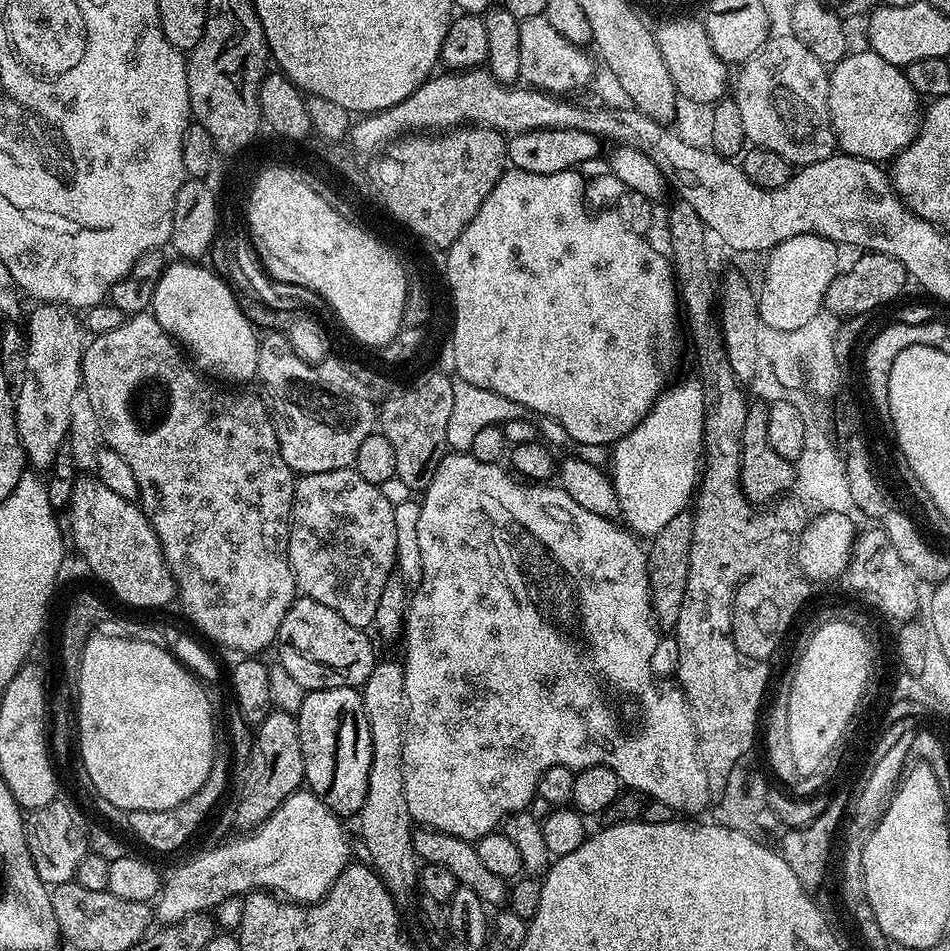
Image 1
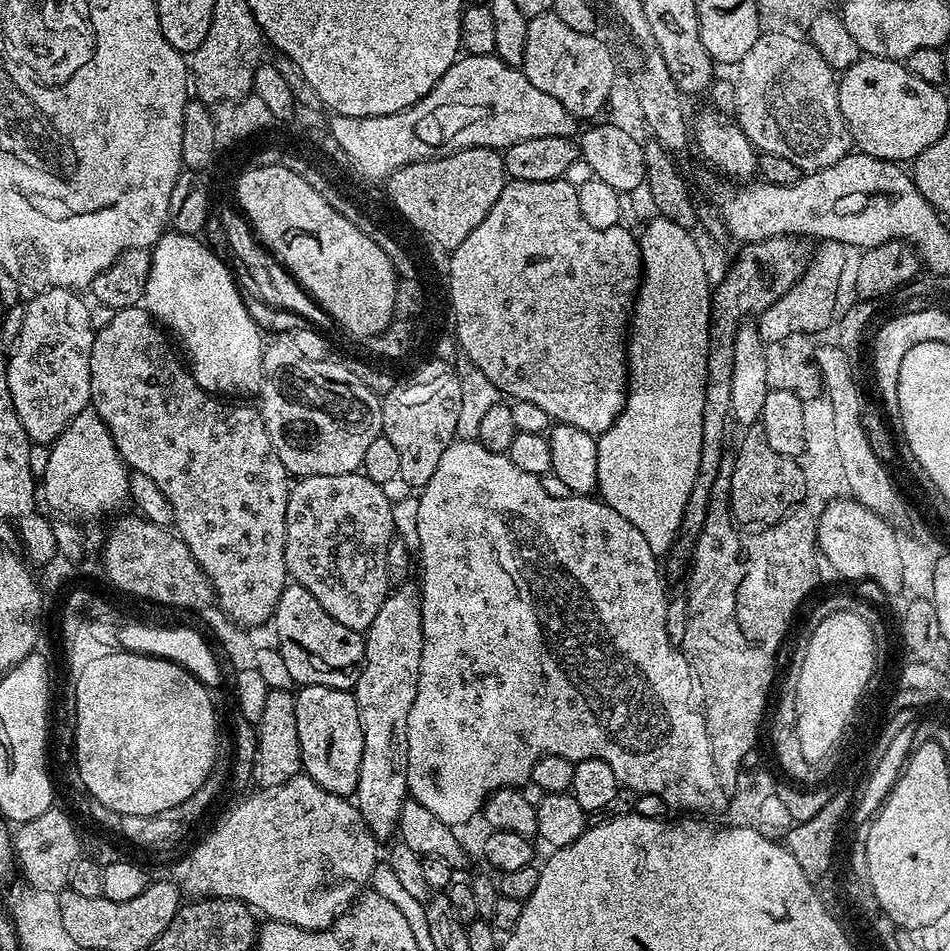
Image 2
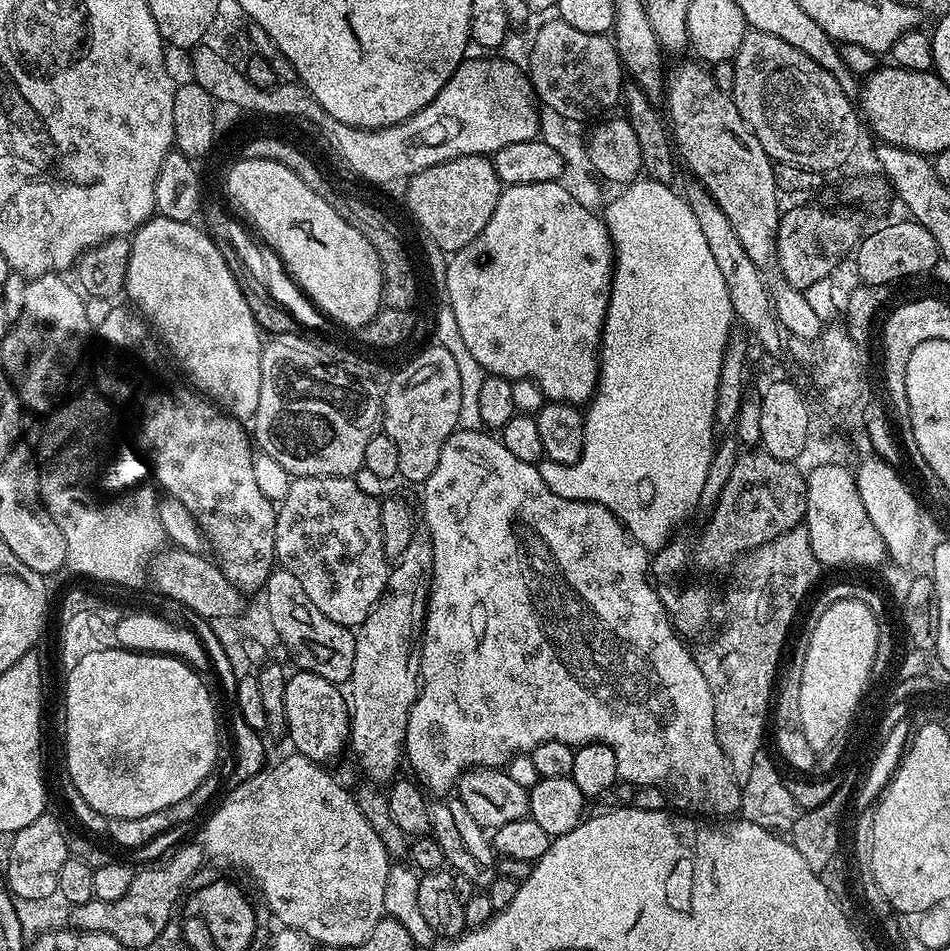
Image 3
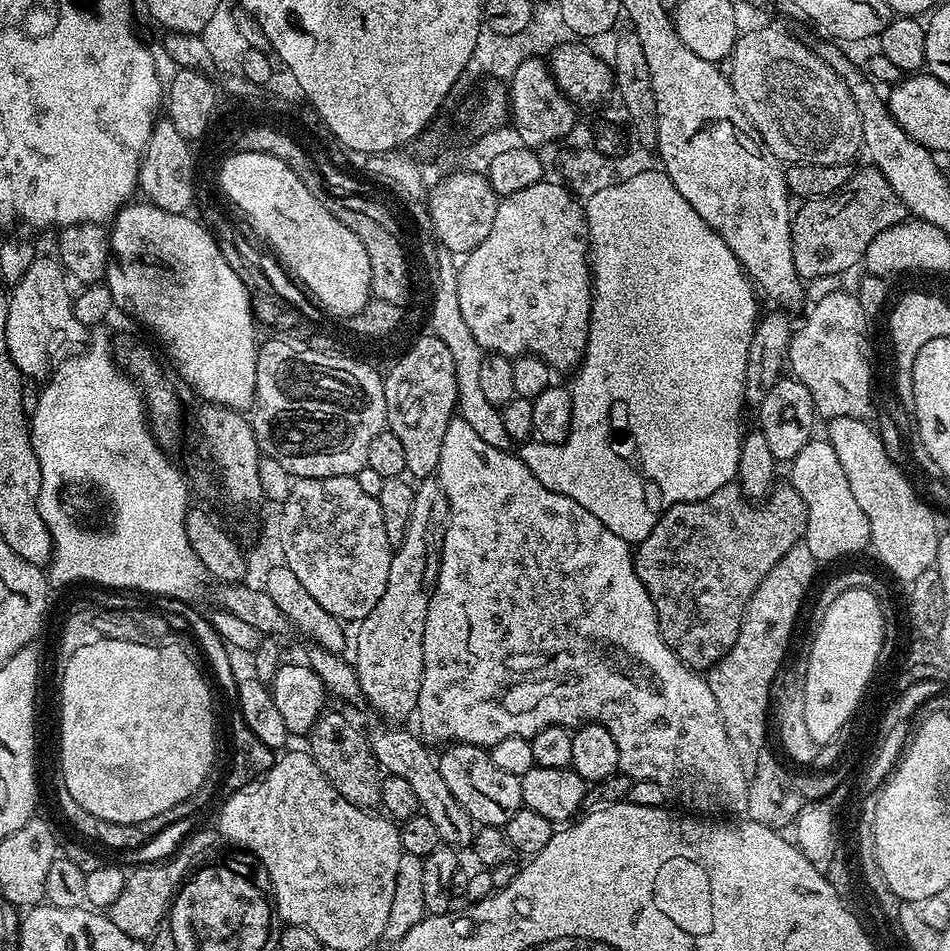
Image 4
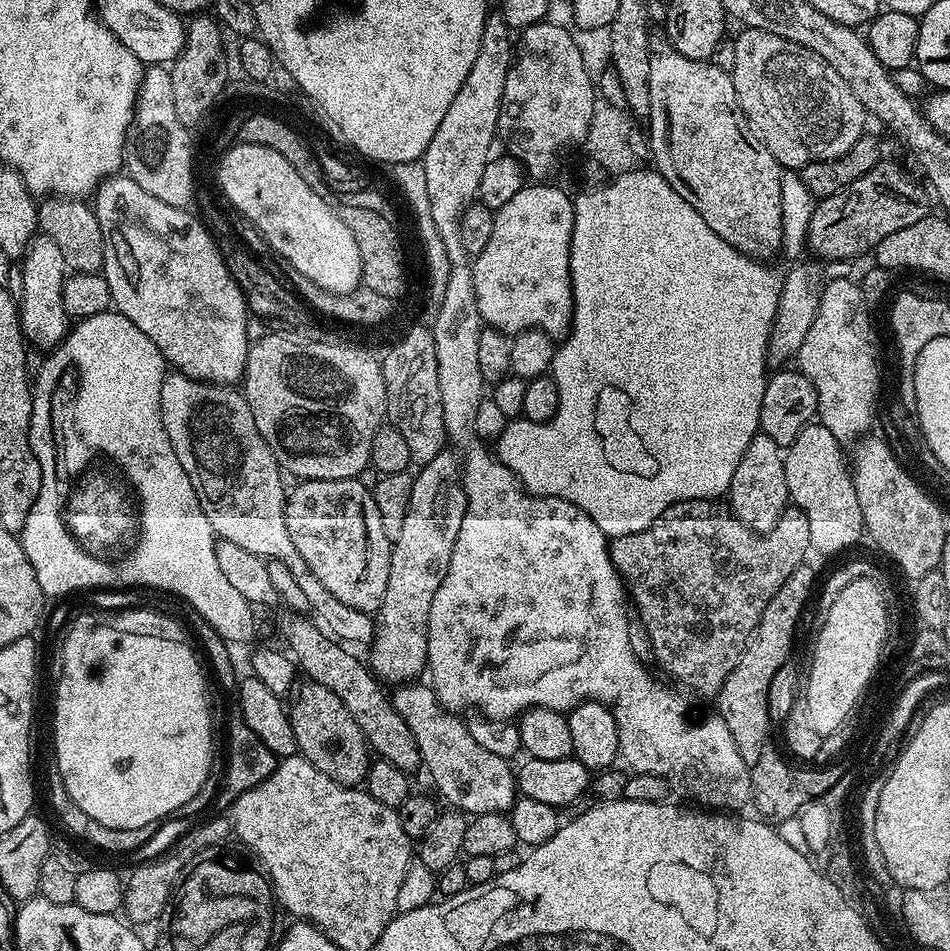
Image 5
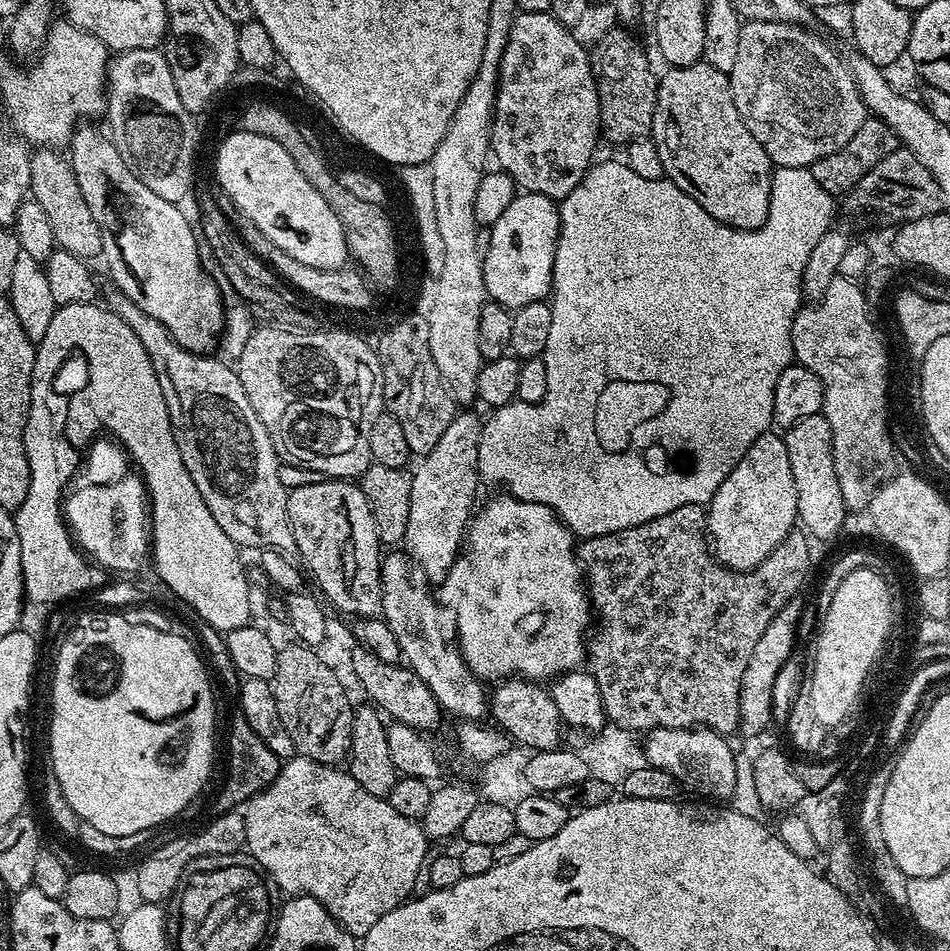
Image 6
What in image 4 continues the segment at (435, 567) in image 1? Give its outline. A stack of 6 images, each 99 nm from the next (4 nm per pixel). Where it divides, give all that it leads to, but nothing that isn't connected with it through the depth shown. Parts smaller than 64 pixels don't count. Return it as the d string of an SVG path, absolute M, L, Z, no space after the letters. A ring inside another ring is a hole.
M454 418L450 426L446 426L446 438L442 438L442 458L434 476L440 481L448 499L448 524L444 528L438 578L430 588L426 630L422 638L424 673L414 713L414 720L420 723L419 735L432 746L447 746L455 742L476 744L482 749L491 750L503 739L511 736L531 738L546 726L575 730L581 724L601 724L610 730L618 746L619 771L632 780L658 782L658 786L662 786L671 799L673 796L678 803L688 807L685 809L696 814L723 814L736 818L739 812L740 815L747 813L749 773L745 772L740 759L734 754L730 738L726 738L718 702L714 702L714 694L710 694L707 679L699 671L687 668L676 657L674 650L666 646L658 626L654 602L636 573L633 549L621 536L614 534L614 530L606 530L606 526L602 526L602 522L598 522L590 510L578 506L574 498L546 490L546 486L542 486L542 482L530 474L519 455L512 453L511 456L510 453L482 442L482 438L478 438L478 434L474 434L464 420Z

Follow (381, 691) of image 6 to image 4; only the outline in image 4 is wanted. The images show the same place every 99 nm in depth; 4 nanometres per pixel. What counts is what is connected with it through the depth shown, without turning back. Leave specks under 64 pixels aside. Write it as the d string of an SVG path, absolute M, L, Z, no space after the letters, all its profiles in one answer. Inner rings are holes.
M452 743L444 749L444 756L437 757L437 768L450 794L466 810L473 823L481 827L503 827L523 807L520 779L498 767L487 749L476 744Z

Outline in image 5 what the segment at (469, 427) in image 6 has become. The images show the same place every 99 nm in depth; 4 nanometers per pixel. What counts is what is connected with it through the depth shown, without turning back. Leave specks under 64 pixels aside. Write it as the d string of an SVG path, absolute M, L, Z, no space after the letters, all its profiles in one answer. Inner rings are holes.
M451 450L440 452L434 462L423 465L415 473L406 522L402 522L402 530L392 545L386 594L374 616L376 632L370 645L372 653L366 656L373 676L385 685L415 681L419 677L416 675L428 667L430 602L434 602L434 594L438 594L438 586L442 586L442 578L446 578L467 505L462 460L457 453L455 456Z

